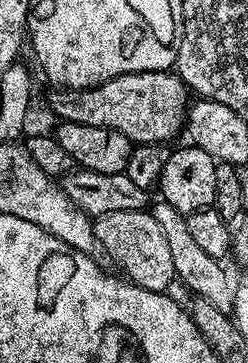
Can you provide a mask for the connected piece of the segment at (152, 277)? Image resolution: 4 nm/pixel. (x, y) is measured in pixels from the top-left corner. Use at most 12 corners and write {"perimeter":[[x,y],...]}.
{"perimeter":[[145,209],[92,218],[94,242],[132,282],[174,284],[167,239]]}

